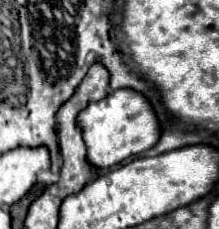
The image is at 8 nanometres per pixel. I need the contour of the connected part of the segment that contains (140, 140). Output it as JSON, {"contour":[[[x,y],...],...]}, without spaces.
{"contour":[[[121,88],[109,92],[105,100],[91,102],[77,116],[77,124],[83,130],[83,140],[87,144],[87,160],[97,168],[109,168],[123,162],[129,156],[137,156],[153,148],[161,138],[161,124],[153,104],[143,92]]]}

